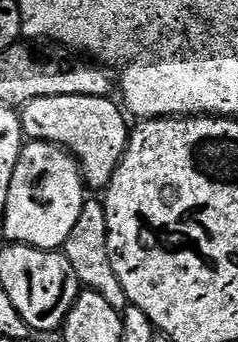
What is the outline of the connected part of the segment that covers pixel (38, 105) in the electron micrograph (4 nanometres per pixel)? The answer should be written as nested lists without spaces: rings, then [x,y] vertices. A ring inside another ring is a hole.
[[[39,96],[20,110],[23,134],[28,140],[52,142],[66,149],[79,163],[84,184],[90,190],[104,190],[124,157],[131,130],[124,110],[114,101],[101,96]]]

